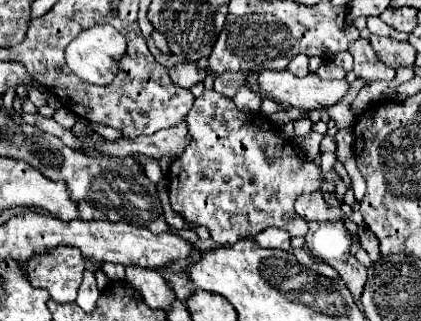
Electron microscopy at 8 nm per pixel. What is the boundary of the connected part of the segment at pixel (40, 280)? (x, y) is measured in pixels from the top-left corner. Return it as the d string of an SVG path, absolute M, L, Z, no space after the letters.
M57 246L47 258L31 258L25 264L25 274L35 288L45 288L59 302L75 302L77 288L85 270L85 258L71 246Z

